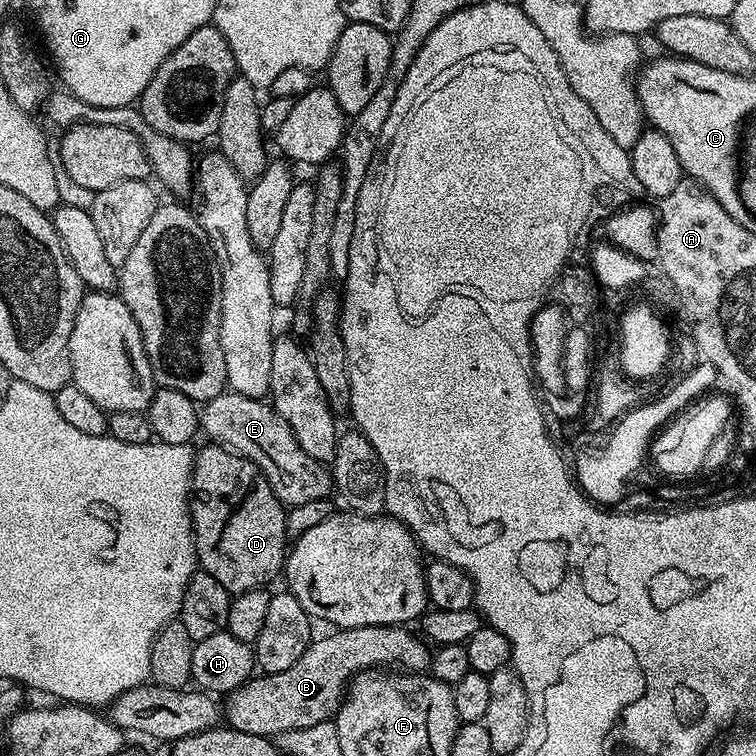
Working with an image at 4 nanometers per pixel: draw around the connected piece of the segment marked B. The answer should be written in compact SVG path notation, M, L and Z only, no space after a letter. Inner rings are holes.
M379 624L378 626L358 626L357 628L337 628L329 631L329 636L313 639L308 645L306 654L290 666L290 670L282 670L278 674L253 675L241 688L235 688L227 693L222 704L222 716L227 727L236 732L245 732L255 736L269 738L279 737L282 732L292 728L305 728L327 724L335 717L346 695L346 685L352 677L365 670L376 670L381 666L395 666L405 672L427 673L432 666L433 649L429 641L421 638L411 627L402 624Z

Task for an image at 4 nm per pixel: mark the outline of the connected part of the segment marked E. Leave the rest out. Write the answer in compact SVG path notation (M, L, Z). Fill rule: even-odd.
M225 390L222 395L207 401L200 408L200 426L203 435L208 435L209 441L219 442L223 447L235 452L237 456L251 460L262 473L264 479L267 480L269 486L272 487L281 504L285 506L322 500L333 491L334 481L331 471L319 460L310 458L310 454L306 454L306 450L302 450L302 446L298 444L298 438L292 433L290 425L276 413L271 403L265 402L263 399L255 400L249 396Z

